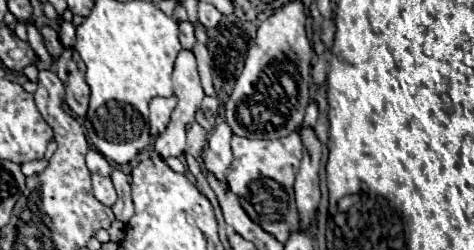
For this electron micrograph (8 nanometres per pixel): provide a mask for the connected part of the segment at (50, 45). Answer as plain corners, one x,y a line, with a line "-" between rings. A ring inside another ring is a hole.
44,26
44,28
40,30
40,34
42,34
42,38
44,38
44,44
46,44
46,48
48,48
52,60
56,60
56,58
60,56
60,52
64,50
64,46
60,44
60,36
58,36
58,32
52,30
50,26

